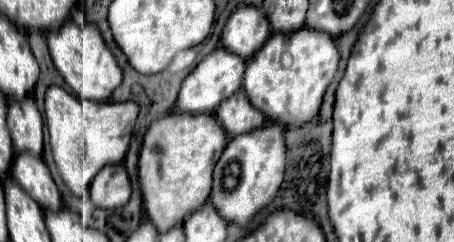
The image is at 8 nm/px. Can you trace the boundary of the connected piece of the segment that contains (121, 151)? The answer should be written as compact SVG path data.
M61 86L47 90L45 124L51 136L53 158L63 182L75 196L83 198L89 194L89 182L105 164L119 164L125 158L137 114L137 102L81 102Z

